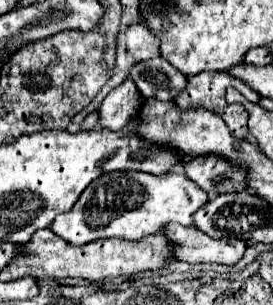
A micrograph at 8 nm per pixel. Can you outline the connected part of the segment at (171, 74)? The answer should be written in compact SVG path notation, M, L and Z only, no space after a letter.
M156 57L150 61L140 61L130 69L130 79L136 83L146 99L172 101L180 91L184 91L186 75L180 75L170 63Z

